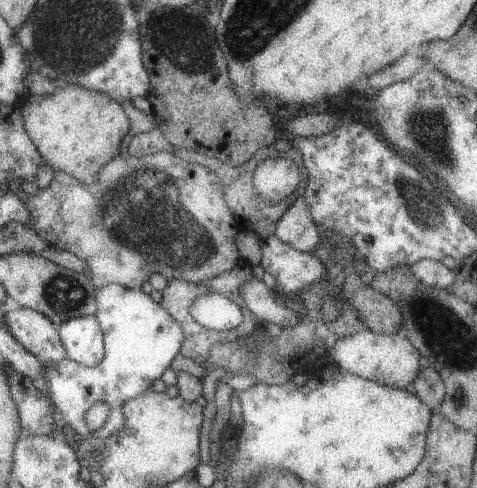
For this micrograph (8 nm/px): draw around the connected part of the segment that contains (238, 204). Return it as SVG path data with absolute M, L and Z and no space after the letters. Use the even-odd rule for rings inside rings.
M273 146L263 147L261 150L257 150L257 154L251 158L251 160L247 160L245 164L240 164L235 168L235 166L227 166L227 164L223 164L223 162L219 162L219 160L215 160L215 158L203 158L203 156L199 156L197 158L198 164L201 166L205 166L205 168L209 168L211 172L214 172L219 178L219 183L221 184L221 192L223 192L223 200L225 200L227 204L227 208L231 210L233 216L240 223L240 227L247 226L251 232L255 232L257 236L261 236L261 238L265 238L265 236L271 236L275 232L275 225L281 215L287 210L294 202L298 196L304 195L303 190L307 185L307 170L303 166L302 155L299 150L290 147L289 150L277 152ZM265 159L289 159L293 161L293 164L297 166L299 170L300 181L297 184L297 188L293 192L285 198L285 200L281 200L279 204L270 205L265 202L265 200L261 200L257 194L255 194L255 190L253 190L252 183L252 174L253 170L257 168L257 164Z

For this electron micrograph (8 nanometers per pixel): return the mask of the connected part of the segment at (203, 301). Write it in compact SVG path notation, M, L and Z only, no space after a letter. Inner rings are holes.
M219 292L201 294L189 306L189 316L208 329L216 331L233 330L242 321L241 310L235 302Z

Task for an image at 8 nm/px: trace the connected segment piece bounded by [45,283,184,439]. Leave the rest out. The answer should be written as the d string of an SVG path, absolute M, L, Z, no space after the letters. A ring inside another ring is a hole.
M109 283L102 287L94 288L95 295L95 318L102 330L102 341L104 344L104 356L99 364L94 367L85 367L69 357L47 365L45 369L45 380L47 380L47 394L51 398L52 406L61 414L63 422L70 426L82 436L82 438L101 438L106 439L113 432L119 432L125 424L121 406L127 399L132 399L137 395L149 392L151 382L155 382L165 369L171 364L173 357L181 350L183 342L183 332L179 322L175 318L171 318L163 307L154 302L148 294L141 289L127 288L117 283ZM95 402L103 402L109 408L109 414L103 422L101 428L97 430L89 430L85 424L85 412L95 404Z

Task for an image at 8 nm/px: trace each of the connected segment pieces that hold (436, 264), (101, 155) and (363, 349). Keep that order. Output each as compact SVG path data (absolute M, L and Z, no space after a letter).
M421 259L409 266L411 276L422 286L439 290L449 289L454 281L454 272L447 269L440 261Z
M60 84L47 96L24 95L20 101L27 136L53 171L64 172L79 182L91 184L95 174L119 153L129 121L118 101L101 92L73 84Z
M365 329L335 340L331 352L326 356L347 372L396 389L403 389L406 384L413 382L420 369L420 354L401 333L377 334L373 330Z

